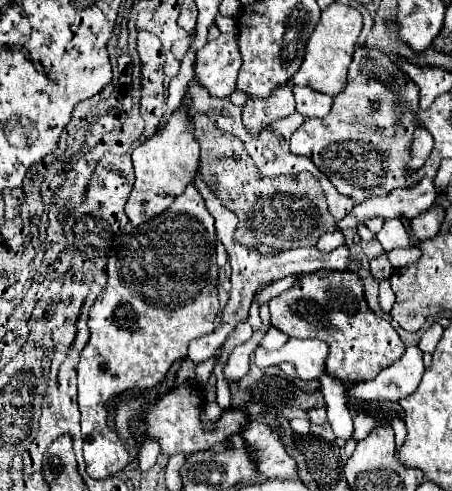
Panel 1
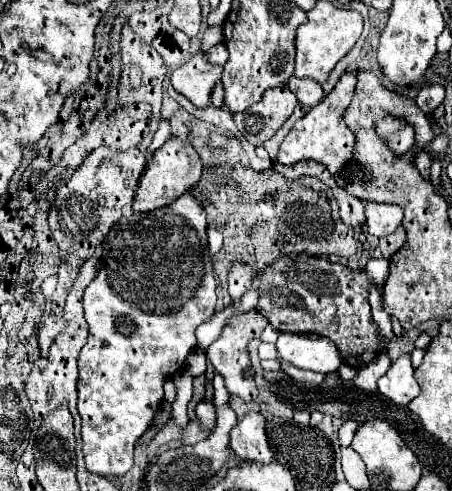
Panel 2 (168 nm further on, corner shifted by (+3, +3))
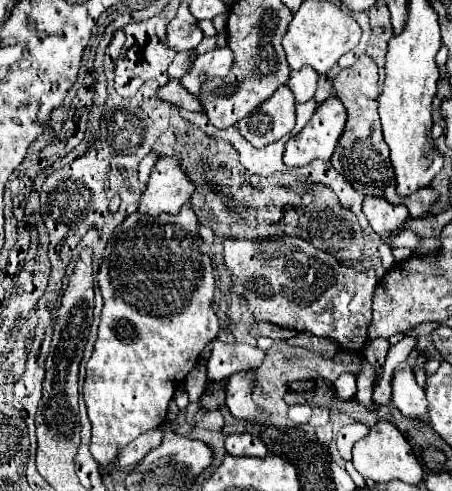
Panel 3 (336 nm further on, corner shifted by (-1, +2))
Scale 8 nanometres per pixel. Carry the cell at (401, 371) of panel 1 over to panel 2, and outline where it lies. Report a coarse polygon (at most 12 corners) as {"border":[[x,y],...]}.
{"border":[[400,354],[378,380],[378,392],[394,404],[418,396],[410,354]]}

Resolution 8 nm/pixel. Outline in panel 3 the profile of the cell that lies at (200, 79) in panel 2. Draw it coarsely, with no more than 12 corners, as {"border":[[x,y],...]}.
{"border":[[168,81],[156,91],[164,103],[186,111],[202,111],[198,99],[180,81]]}

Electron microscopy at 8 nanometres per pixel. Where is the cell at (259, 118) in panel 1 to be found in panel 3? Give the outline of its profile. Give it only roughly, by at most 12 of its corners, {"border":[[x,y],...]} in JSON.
{"border":[[280,85],[236,127],[252,147],[294,129],[292,91]]}

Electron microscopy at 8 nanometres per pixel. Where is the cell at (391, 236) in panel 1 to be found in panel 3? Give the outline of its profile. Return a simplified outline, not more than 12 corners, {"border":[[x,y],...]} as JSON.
{"border":[[366,195],[362,211],[378,235],[396,231],[408,219],[404,205]]}

